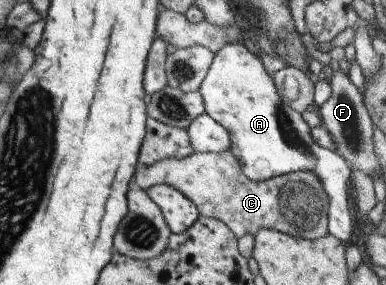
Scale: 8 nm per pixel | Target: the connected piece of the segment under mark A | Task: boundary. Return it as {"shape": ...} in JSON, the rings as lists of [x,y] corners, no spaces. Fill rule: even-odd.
{"shape":[[[227,42],[214,53],[211,65],[198,90],[204,105],[204,113],[228,131],[229,151],[237,158],[242,172],[249,179],[260,182],[297,170],[315,172],[328,197],[326,209],[328,233],[340,242],[349,241],[353,231],[353,219],[347,203],[347,179],[350,177],[350,167],[336,151],[322,148],[311,139],[310,129],[301,119],[301,114],[281,102],[281,98],[277,96],[273,80],[265,72],[261,60],[249,52],[242,42]]]}

